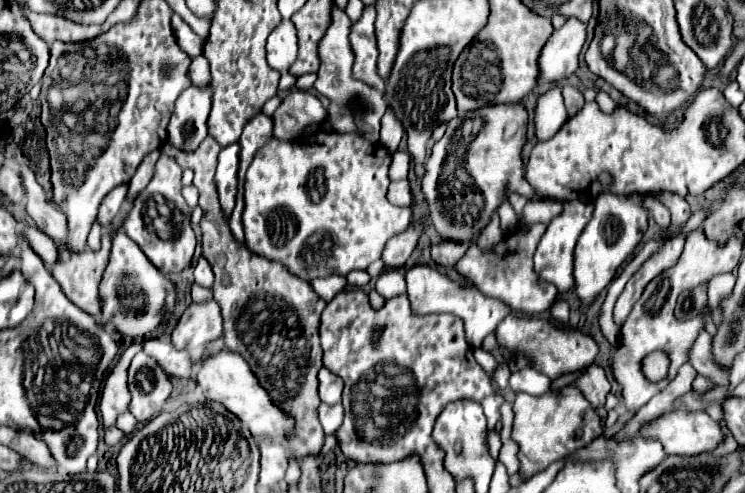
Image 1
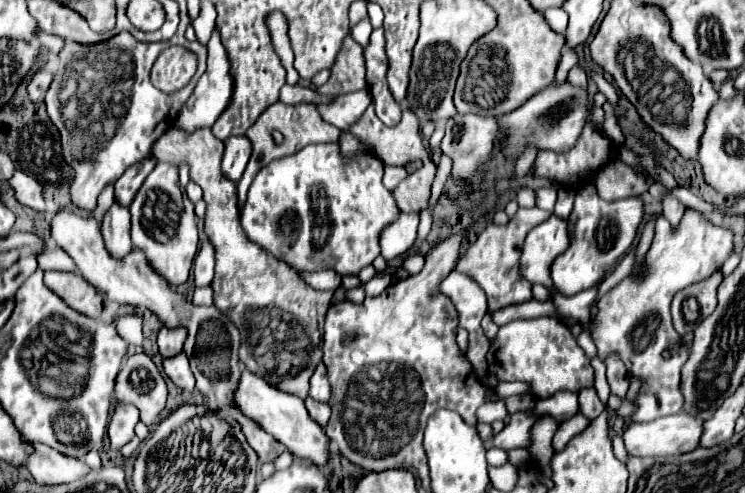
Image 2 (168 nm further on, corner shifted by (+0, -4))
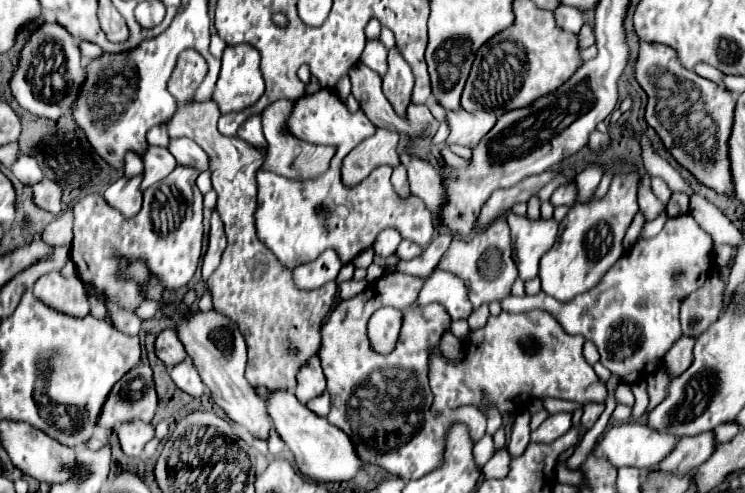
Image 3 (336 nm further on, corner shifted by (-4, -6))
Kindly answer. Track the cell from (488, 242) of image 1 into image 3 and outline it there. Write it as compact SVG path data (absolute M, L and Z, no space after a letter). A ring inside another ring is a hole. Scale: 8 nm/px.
M514 213L506 215L506 221L516 237L514 261L522 281L530 281L538 275L538 263L554 247L558 239L558 223L554 219L530 221Z

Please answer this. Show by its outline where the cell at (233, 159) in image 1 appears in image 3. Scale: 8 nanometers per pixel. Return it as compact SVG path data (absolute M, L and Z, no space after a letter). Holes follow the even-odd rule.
M260 115L248 117L248 119L240 125L236 137L242 139L242 141L246 141L248 145L252 145L254 149L264 151L264 149L266 149L266 141L264 141L264 135L262 135L262 129L260 129Z

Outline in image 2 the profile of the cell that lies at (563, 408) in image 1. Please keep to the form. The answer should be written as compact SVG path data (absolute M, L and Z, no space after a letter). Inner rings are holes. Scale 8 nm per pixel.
M514 413L510 415L508 423L500 433L496 433L492 439L484 441L486 449L492 447L502 447L502 449L516 449L516 447L526 447L530 441L530 427L534 425L536 417L530 413Z

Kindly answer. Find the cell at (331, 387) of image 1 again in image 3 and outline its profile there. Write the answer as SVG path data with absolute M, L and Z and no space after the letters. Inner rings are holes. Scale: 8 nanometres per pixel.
M312 357L312 359L308 359L308 365L304 365L298 373L296 397L298 397L298 401L306 403L324 391L326 391L326 377L322 373L320 359Z

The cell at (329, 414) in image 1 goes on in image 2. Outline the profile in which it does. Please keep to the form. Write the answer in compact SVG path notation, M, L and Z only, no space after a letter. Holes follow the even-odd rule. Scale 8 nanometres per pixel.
M308 397L308 399L306 399L306 409L308 409L310 417L316 419L318 425L326 427L326 423L328 423L328 419L330 419L330 405L328 405L328 403L316 403L314 399Z

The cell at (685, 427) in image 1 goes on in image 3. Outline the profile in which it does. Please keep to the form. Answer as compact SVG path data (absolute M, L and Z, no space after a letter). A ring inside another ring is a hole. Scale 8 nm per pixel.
M630 421L630 423L622 423L622 425L612 427L598 441L596 453L598 455L606 455L612 461L612 465L616 465L616 467L632 465L632 467L638 467L638 469L652 469L652 467L662 463L672 453L672 449L676 447L678 441L680 441L680 437L676 437L676 435L672 435L668 431L658 431L658 429L648 427L648 425Z

